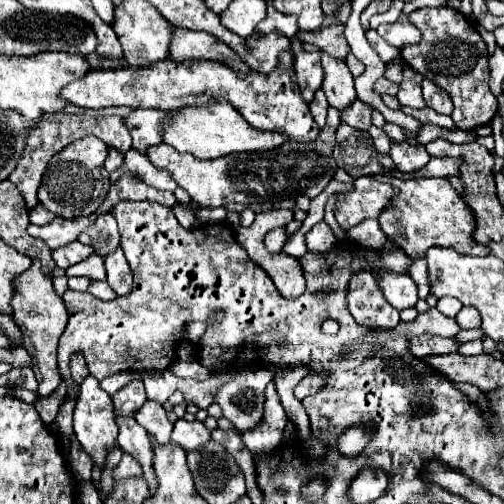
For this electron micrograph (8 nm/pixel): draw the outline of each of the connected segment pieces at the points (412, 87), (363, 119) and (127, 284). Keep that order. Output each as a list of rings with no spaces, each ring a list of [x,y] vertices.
[[[408,65],[404,67],[404,79],[400,83],[400,91],[398,91],[398,101],[400,105],[410,105],[410,107],[426,107],[424,99],[422,99],[422,79],[414,69],[410,69]]]
[[[356,99],[350,107],[340,113],[340,119],[356,129],[370,129],[372,127],[372,107],[360,99]]]
[[[122,247],[108,253],[104,257],[104,261],[106,261],[106,271],[108,271],[106,279],[108,279],[110,287],[118,295],[126,295],[132,289],[132,271],[128,267],[128,261],[126,261],[126,255],[124,255]]]

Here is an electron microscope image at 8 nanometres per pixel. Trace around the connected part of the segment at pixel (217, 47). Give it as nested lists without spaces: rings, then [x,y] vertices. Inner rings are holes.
[[[174,29],[172,41],[170,41],[170,57],[174,61],[186,61],[186,59],[214,59],[222,61],[242,73],[246,73],[250,67],[246,61],[242,61],[226,43],[216,39],[214,35],[206,31],[190,31],[190,29]]]

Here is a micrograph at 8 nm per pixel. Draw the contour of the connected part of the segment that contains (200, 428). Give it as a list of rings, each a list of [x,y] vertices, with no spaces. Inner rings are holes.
[[[178,419],[176,425],[174,425],[170,441],[180,445],[186,453],[190,453],[190,451],[196,451],[196,449],[204,447],[210,441],[210,431],[200,421],[188,423],[184,419]]]

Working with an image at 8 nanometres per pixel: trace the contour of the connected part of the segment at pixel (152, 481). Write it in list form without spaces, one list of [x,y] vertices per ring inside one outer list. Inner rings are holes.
[[[116,417],[116,423],[120,427],[120,435],[118,435],[118,445],[124,453],[132,455],[134,459],[138,459],[138,463],[142,465],[144,471],[144,479],[150,487],[150,493],[156,495],[158,489],[158,479],[152,467],[152,457],[154,457],[154,447],[152,447],[152,437],[146,433],[146,429],[142,429],[136,419],[122,419]]]

